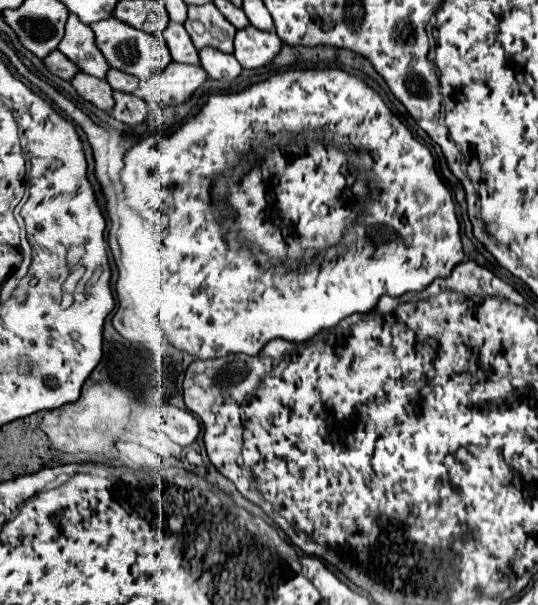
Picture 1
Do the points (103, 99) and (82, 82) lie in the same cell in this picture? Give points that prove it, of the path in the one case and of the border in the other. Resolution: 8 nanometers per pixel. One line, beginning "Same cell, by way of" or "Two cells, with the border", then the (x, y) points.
Same cell, by way of (91, 94)

